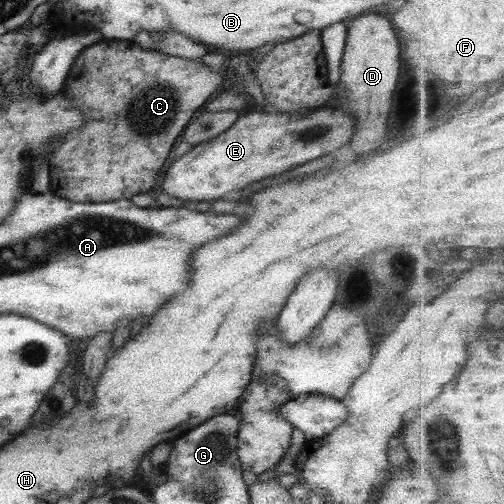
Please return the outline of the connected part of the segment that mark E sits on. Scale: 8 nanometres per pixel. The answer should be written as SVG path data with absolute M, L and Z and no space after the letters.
M322 107L308 112L241 113L227 130L192 146L167 168L159 188L161 193L183 202L217 200L239 193L251 182L301 166L331 153L348 142L354 118L345 107Z

